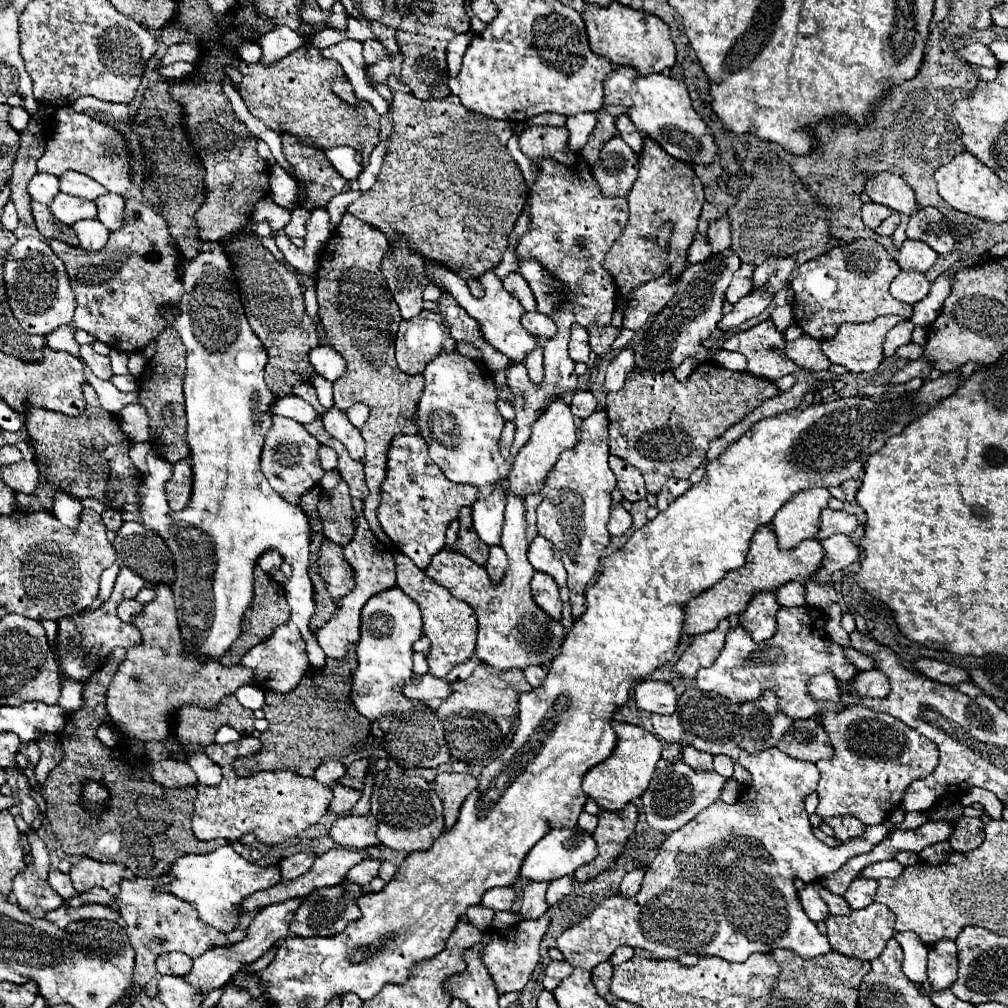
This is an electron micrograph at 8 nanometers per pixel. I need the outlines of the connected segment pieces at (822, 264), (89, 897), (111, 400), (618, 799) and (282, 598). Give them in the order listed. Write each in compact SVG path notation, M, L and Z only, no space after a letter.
M854 240L850 244L836 246L828 254L816 258L816 260L804 262L798 268L794 280L790 282L790 286L794 288L794 306L792 306L794 308L794 320L804 330L804 334L808 334L816 340L828 340L828 338L836 336L840 324L844 324L844 322L870 322L870 320L884 316L884 314L898 314L898 316L910 318L912 306L896 300L888 292L890 282L898 274L900 274L900 266L886 252L886 248L880 246L876 240Z
M90 888L90 890L86 890L86 892L80 892L78 896L74 896L72 900L66 900L66 904L68 906L82 906L82 904L86 904L86 902L96 902L96 904L104 904L104 906L108 906L108 904L112 904L112 896L104 890L104 888Z
M86 366L86 376L88 376L88 378L86 378L88 384L92 384L92 388L94 388L96 394L98 394L100 406L102 406L104 410L108 410L110 414L118 414L118 412L122 410L122 406L138 400L138 394L136 394L136 392L122 394L110 380L100 380L100 378L96 378L96 376L90 372L88 366Z
M614 722L612 724L616 736L618 736L618 744L612 752L610 758L606 758L604 762L596 764L592 770L586 772L584 782L582 782L582 790L604 810L620 810L624 808L628 802L632 802L634 798L640 798L652 776L654 776L654 766L660 760L660 752L662 752L662 742L646 732L640 726L632 726L632 724L620 724Z
M254 568L254 598L252 598L252 604L248 606L248 610L246 610L244 616L242 616L242 634L240 634L240 638L232 644L232 648L228 648L228 652L226 652L218 662L224 664L224 666L236 666L236 664L240 664L242 656L244 656L252 646L256 646L256 644L264 642L266 638L270 638L272 632L274 632L280 624L288 622L288 618L290 618L290 606L288 606L288 602L286 602L286 592L284 592L284 588L282 588L272 576L260 572L260 568Z

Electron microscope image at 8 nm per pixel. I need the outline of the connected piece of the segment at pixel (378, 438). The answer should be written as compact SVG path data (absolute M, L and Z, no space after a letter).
M346 214L330 236L316 276L316 294L320 306L320 320L326 330L326 344L332 346L346 360L346 374L334 382L334 404L340 410L362 402L370 408L370 418L360 428L366 442L366 484L370 496L364 500L364 516L374 536L388 548L392 542L380 528L376 510L380 504L380 484L386 476L386 452L396 434L416 434L412 412L422 396L422 376L408 376L398 370L394 358L394 336L402 322L398 304L394 302L384 276L380 274L380 260L388 256L386 236L370 224Z

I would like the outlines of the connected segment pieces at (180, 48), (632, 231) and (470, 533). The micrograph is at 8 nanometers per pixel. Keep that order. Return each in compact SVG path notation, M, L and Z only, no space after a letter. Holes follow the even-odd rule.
M192 42L176 44L176 46L168 48L168 52L166 52L166 56L164 56L160 66L168 66L168 64L174 64L178 60L182 60L182 62L196 62L198 54L200 54L200 50L196 50L196 44L192 44Z
M644 140L644 150L638 162L640 172L628 194L630 220L620 238L608 250L608 256L604 258L604 268L616 284L616 296L624 298L624 304L620 306L622 314L628 306L628 296L632 288L638 288L640 284L646 284L648 280L654 280L664 272L668 272L672 278L678 278L684 272L686 252L694 242L694 236L698 234L698 216L704 202L704 188L694 170L688 164L668 156L660 146L654 144L654 140ZM666 222L672 224L672 234L668 238L668 250L660 250L656 236Z
M462 508L458 522L460 522L460 532L458 532L458 542L452 546L454 552L460 552L462 556L470 558L472 562L476 562L478 566L486 566L488 560L488 546L478 538L478 534L474 532L472 526L472 516L470 516L470 508Z

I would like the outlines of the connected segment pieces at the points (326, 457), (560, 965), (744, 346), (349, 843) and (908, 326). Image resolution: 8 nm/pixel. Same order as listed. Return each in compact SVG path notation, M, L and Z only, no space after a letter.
M322 446L322 448L318 450L318 456L320 456L320 462L322 462L322 468L324 468L324 470L336 470L336 466L338 466L338 456L336 456L336 452L334 452L332 448Z
M562 960L562 962L550 962L548 968L546 968L542 984L544 984L546 990L554 990L570 974L572 974L572 966L568 966L566 960Z
M766 320L750 330L730 336L724 342L724 350L744 354L748 362L746 372L758 378L776 380L786 374L808 372L808 368L796 366L796 362L784 356L784 342L784 334L772 328L772 322Z
M346 816L332 822L330 838L344 848L378 846L374 816Z
M906 320L904 324L894 326L894 328L888 332L888 336L884 338L884 344L882 344L882 348L884 348L884 358L894 356L894 352L896 352L900 346L908 344L908 342L910 342L910 336L912 336L912 330L914 330L914 324L912 324L910 320Z

